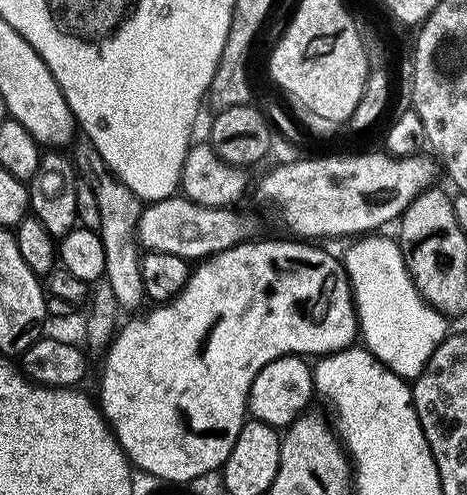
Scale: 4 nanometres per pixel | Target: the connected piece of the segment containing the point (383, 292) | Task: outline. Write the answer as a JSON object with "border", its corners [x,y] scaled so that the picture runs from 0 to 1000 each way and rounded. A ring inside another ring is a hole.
{"border":[[[784,475],[760,485],[737,517],[741,562],[749,568],[749,588],[758,596],[758,626],[767,630],[767,671],[771,689],[792,715],[837,752],[863,766],[897,762],[934,709],[934,701],[959,677],[957,642],[923,616],[906,608],[895,582],[878,564],[869,525],[861,521],[861,499],[842,477]]]}

